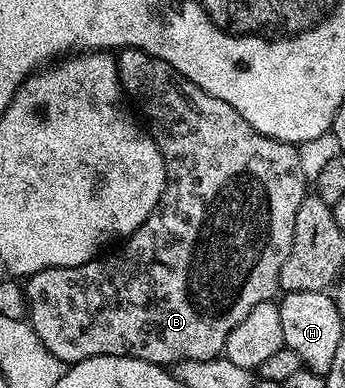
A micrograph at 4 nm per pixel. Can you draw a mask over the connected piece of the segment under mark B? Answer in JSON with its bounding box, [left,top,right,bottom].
[25,48,309,368]

